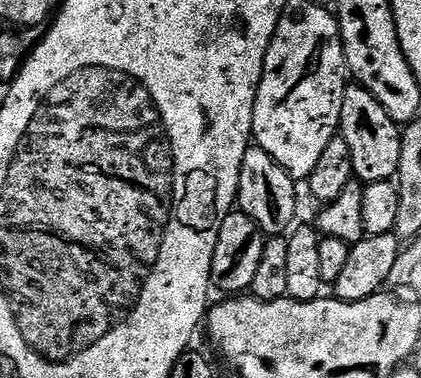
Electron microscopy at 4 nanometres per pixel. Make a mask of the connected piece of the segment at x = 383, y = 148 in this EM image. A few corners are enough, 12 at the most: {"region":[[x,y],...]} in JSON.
{"region":[[363,88],[344,95],[338,131],[353,175],[395,179],[401,131]]}

